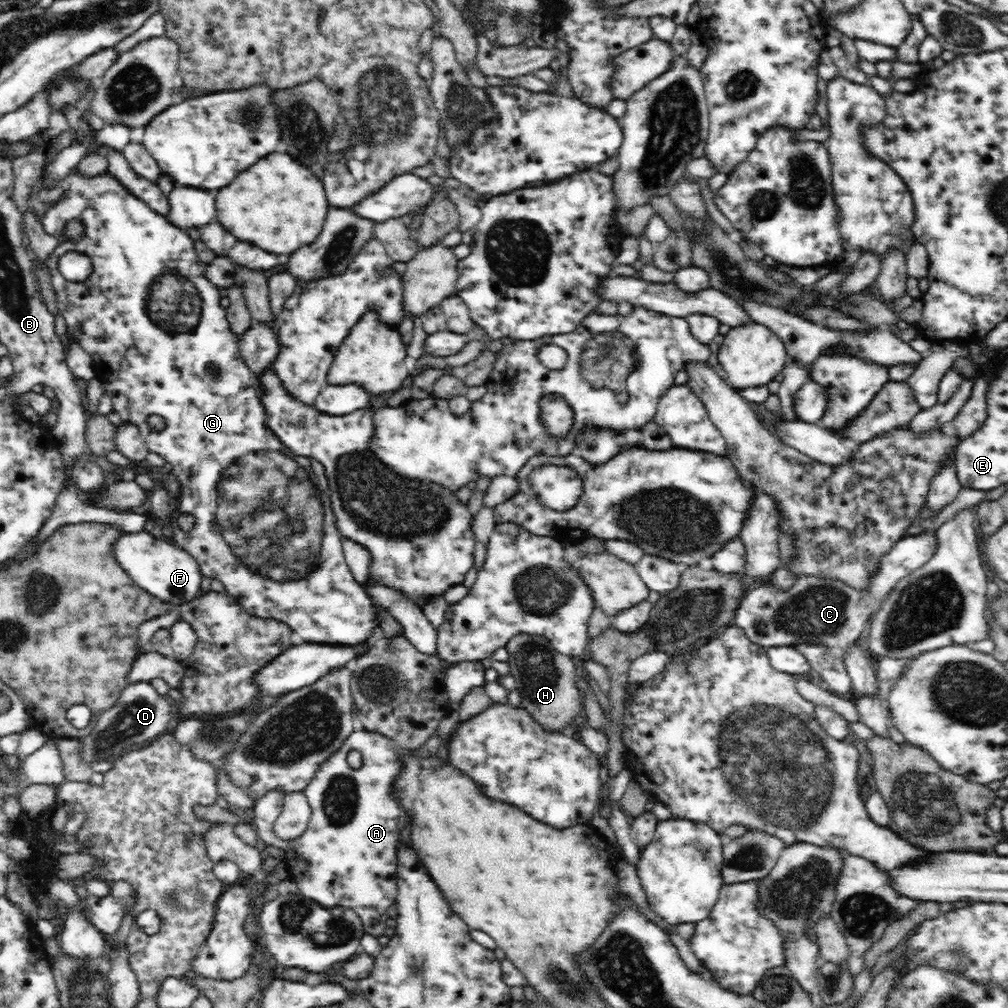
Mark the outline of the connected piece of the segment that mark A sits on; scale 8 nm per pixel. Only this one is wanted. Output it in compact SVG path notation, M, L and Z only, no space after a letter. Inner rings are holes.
M352 731L342 746L319 767L303 791L311 808L311 820L307 830L299 838L284 841L274 835L273 827L283 811L285 794L274 790L253 806L257 836L267 846L285 850L284 863L288 879L296 882L299 893L326 908L352 909L365 925L365 932L375 937L389 932L386 927L386 920L389 918L386 910L397 901L397 848L400 832L408 822L406 810L402 810L402 806L394 802L390 786L396 780L394 774L398 774L400 770L398 749L392 739L376 731ZM352 750L362 756L362 766L359 769L351 768L347 762Z

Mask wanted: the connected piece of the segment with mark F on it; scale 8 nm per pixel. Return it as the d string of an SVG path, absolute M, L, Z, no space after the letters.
M146 530L124 533L115 540L112 552L116 552L116 560L132 576L136 585L172 606L186 604L200 592L203 574L198 562L186 550L162 541L153 533Z

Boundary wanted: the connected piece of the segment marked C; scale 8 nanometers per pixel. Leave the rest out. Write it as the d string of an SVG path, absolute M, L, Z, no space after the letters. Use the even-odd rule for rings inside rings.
M935 532L905 536L882 558L867 591L856 591L840 580L820 579L810 574L794 577L794 584L787 591L772 591L762 581L741 598L734 624L744 630L750 641L765 649L804 644L819 644L833 651L848 649L862 642L868 620L880 610L897 582L930 562L936 556L938 545Z

